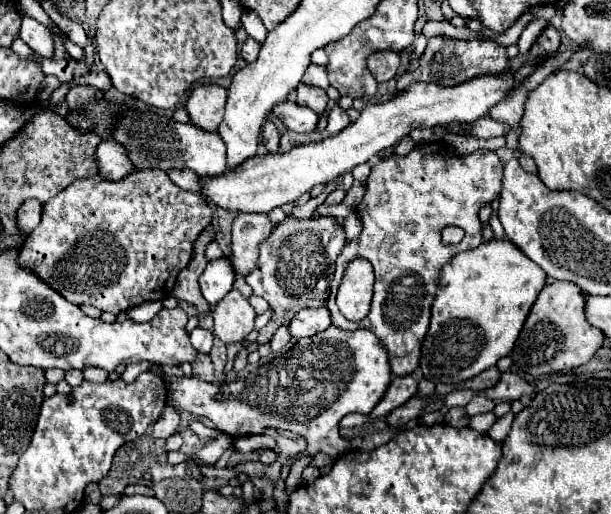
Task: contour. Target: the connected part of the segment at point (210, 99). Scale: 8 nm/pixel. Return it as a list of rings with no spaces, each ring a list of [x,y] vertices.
[[[202,83],[196,85],[194,91],[190,93],[186,109],[196,127],[204,131],[216,131],[224,115],[224,105],[226,89],[216,83]]]

